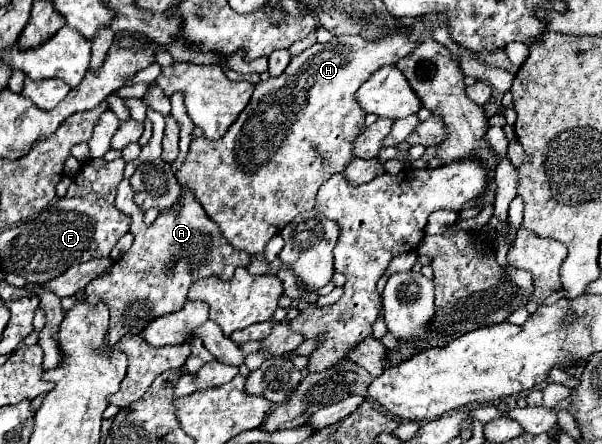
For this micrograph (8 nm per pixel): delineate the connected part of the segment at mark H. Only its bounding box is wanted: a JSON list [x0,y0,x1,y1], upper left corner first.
[175,25,431,275]

